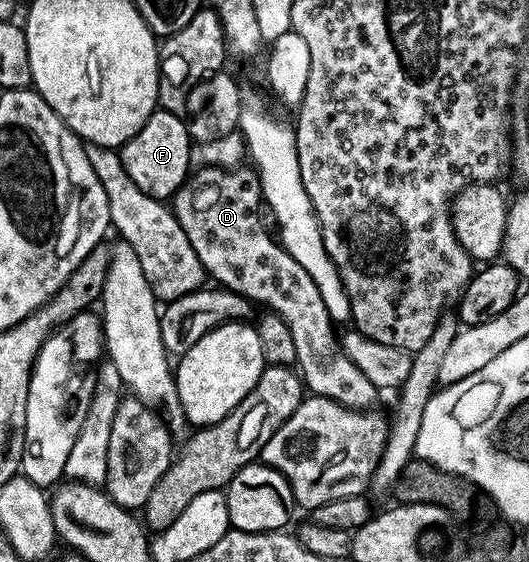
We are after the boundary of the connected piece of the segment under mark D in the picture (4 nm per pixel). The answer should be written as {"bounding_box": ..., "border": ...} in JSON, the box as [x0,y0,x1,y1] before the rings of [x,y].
{"bounding_box":[173,165,381,411],"border":[[[240,165],[230,169],[225,167],[198,168],[173,196],[173,210],[177,221],[181,225],[181,229],[185,229],[185,237],[189,237],[189,245],[193,245],[193,249],[197,253],[201,265],[207,270],[208,276],[218,286],[226,287],[228,291],[235,291],[239,295],[244,295],[247,299],[251,300],[252,304],[259,306],[260,303],[263,309],[268,309],[270,312],[279,315],[281,321],[285,321],[285,325],[289,325],[289,333],[293,333],[293,346],[297,349],[295,363],[297,364],[297,370],[302,378],[304,388],[312,395],[320,395],[326,399],[332,399],[341,405],[353,408],[355,411],[365,411],[374,408],[376,406],[375,402],[378,401],[379,395],[381,395],[380,388],[375,387],[373,381],[369,381],[369,377],[365,377],[365,373],[361,373],[361,369],[357,369],[357,365],[353,365],[353,361],[349,361],[349,357],[345,357],[340,340],[337,338],[337,331],[335,335],[335,330],[337,330],[336,324],[329,317],[329,309],[325,309],[325,301],[321,301],[321,293],[318,292],[317,285],[313,285],[313,279],[309,277],[309,273],[305,273],[305,269],[301,269],[301,265],[297,265],[297,261],[293,261],[293,257],[289,257],[287,250],[277,242],[276,236],[272,232],[270,235],[263,228],[263,223],[259,220],[259,207],[261,211],[263,206],[263,190],[259,184],[259,174],[247,165]]]}

